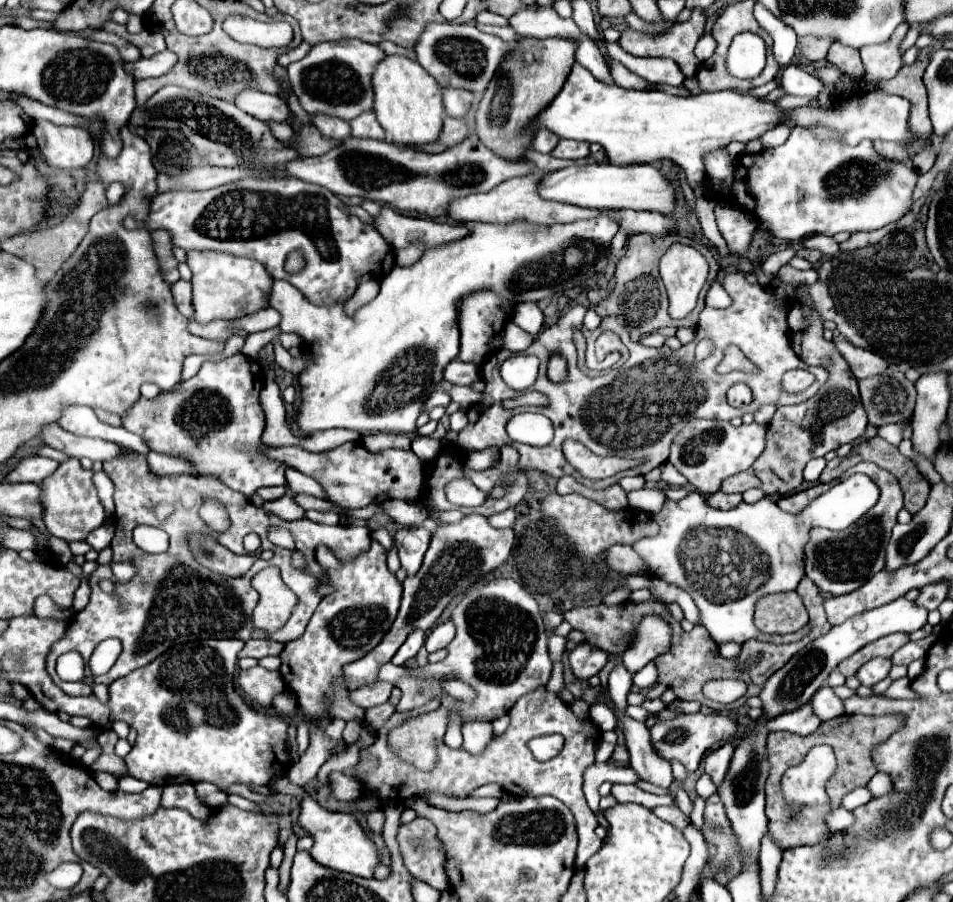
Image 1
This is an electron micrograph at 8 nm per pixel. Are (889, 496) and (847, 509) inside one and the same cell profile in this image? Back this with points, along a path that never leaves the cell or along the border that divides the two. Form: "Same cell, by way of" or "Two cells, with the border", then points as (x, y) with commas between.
Two cells, with the border (834, 531), (847, 530), (852, 524), (858, 522), (862, 516), (865, 516), (875, 506), (875, 503), (878, 502), (880, 495), (878, 485), (866, 475)

